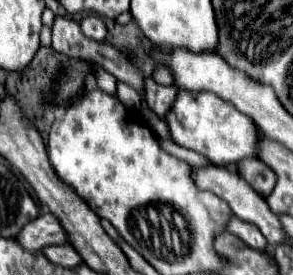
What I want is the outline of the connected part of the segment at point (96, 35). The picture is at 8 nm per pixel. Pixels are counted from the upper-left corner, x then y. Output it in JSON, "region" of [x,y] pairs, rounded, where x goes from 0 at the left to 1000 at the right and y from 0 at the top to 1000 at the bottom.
{"region":[[[297,58],[297,65],[283,65],[283,73],[270,80],[270,95],[276,95],[283,124],[290,124],[297,138],[311,138],[311,145],[345,153],[345,145],[358,145],[358,131],[365,131],[365,95],[358,95],[352,65],[338,65],[338,58]]]}

